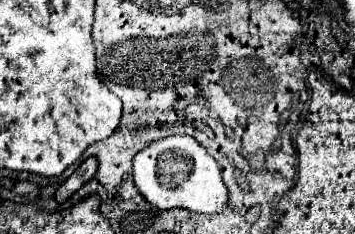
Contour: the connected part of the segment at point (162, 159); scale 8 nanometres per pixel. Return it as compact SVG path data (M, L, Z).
M169 135L165 139L151 143L143 151L139 151L133 159L133 177L135 177L135 185L137 185L139 193L145 197L145 201L149 201L151 205L155 205L161 211L163 209L187 209L191 213L217 215L229 203L229 191L221 179L217 161L213 157L209 157L209 153L189 135Z

